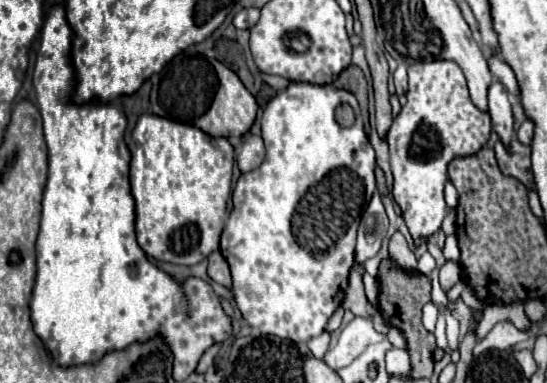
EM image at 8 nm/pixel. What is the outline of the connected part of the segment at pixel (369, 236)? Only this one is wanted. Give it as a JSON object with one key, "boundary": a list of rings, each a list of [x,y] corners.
{"boundary":[[[373,193],[367,209],[363,211],[357,231],[357,251],[355,251],[357,263],[365,263],[369,257],[373,257],[379,251],[381,241],[387,233],[387,225],[389,221],[381,197],[379,193]]]}

